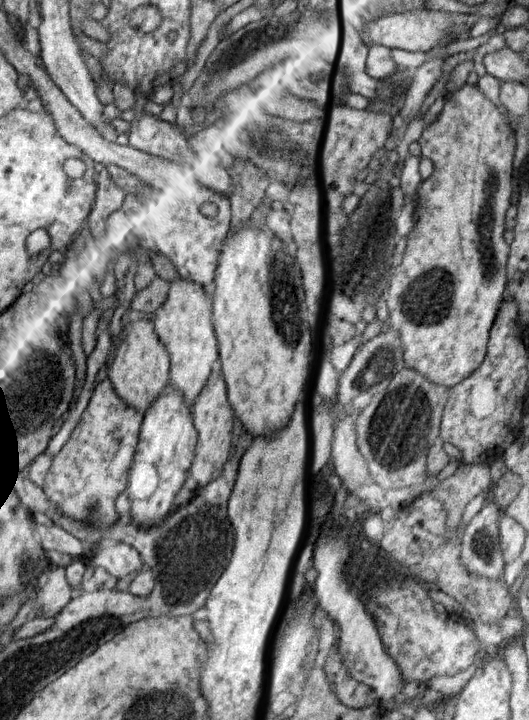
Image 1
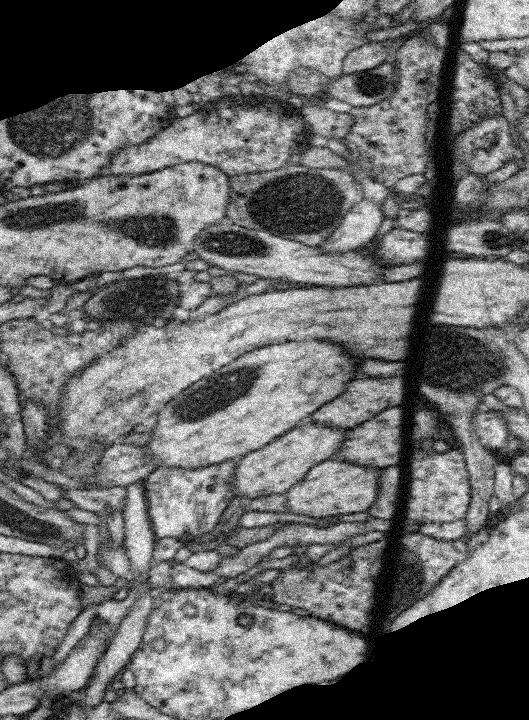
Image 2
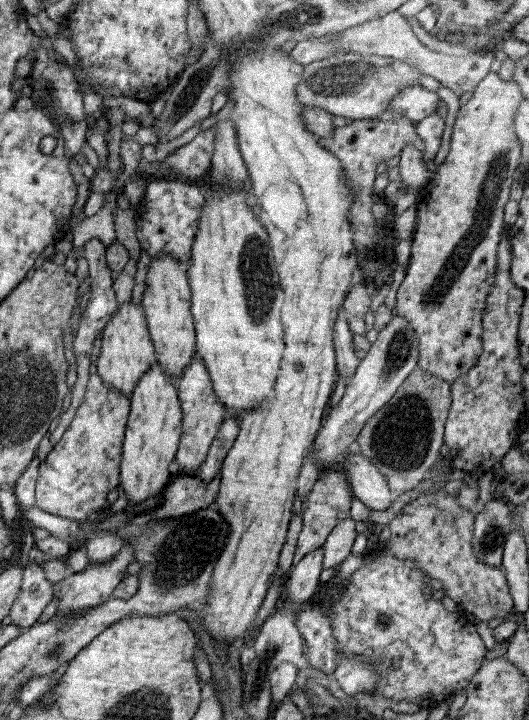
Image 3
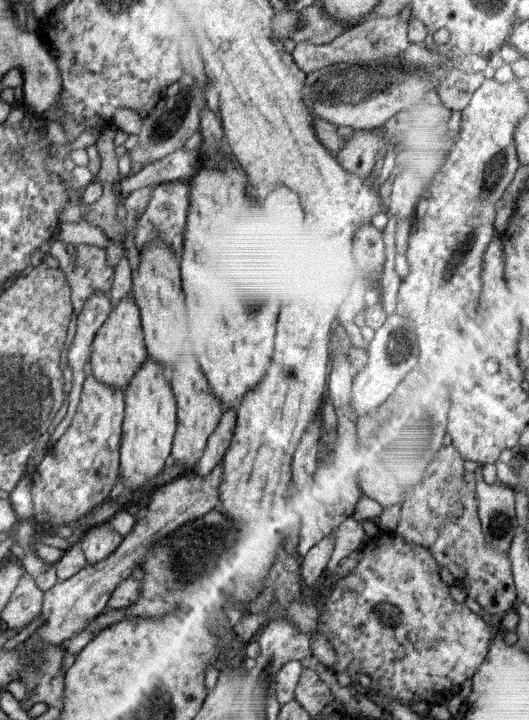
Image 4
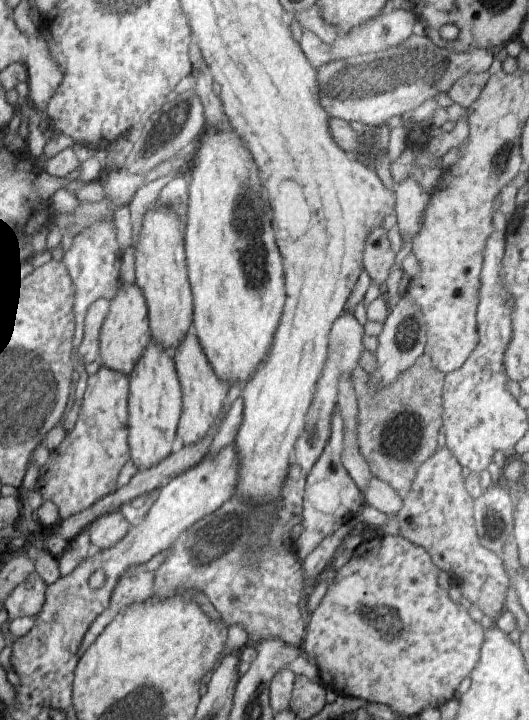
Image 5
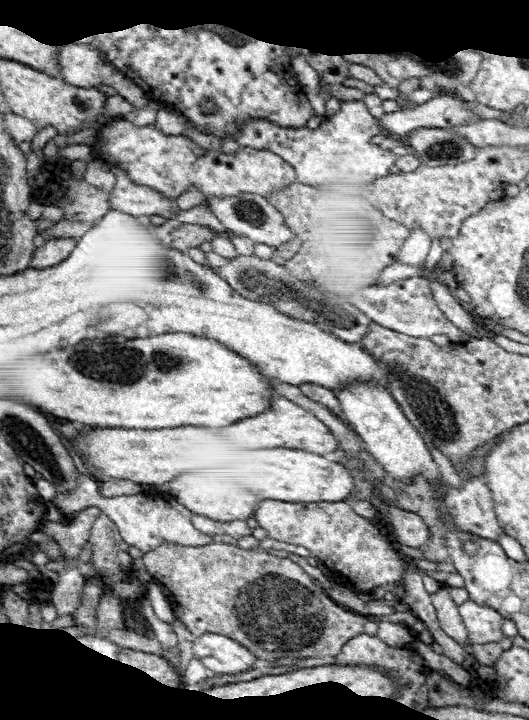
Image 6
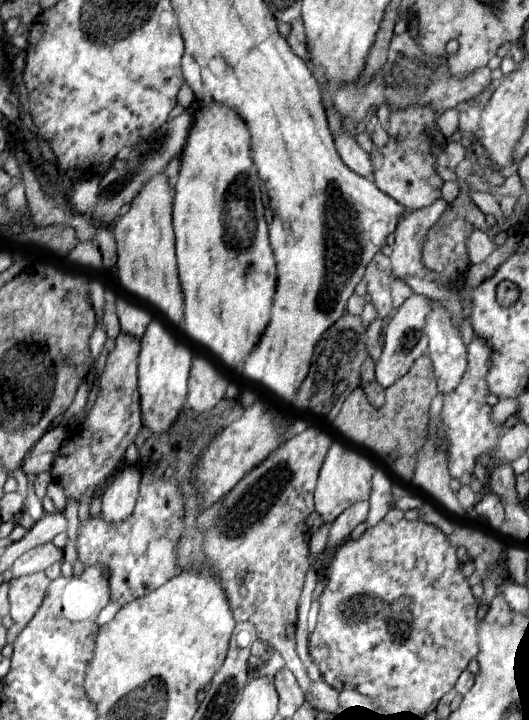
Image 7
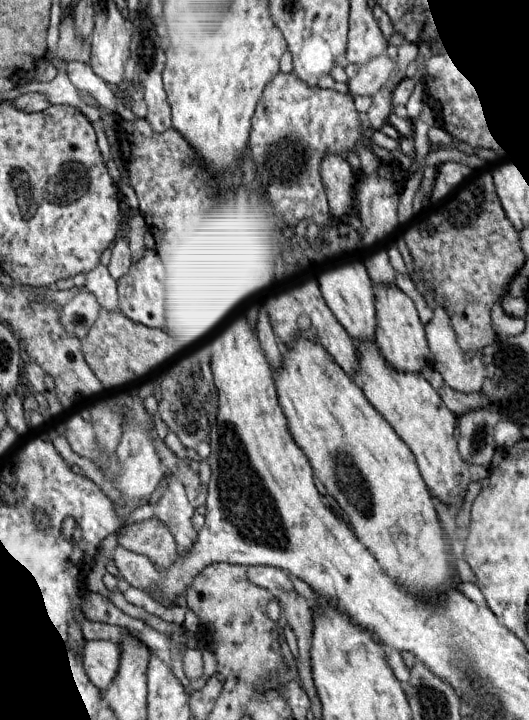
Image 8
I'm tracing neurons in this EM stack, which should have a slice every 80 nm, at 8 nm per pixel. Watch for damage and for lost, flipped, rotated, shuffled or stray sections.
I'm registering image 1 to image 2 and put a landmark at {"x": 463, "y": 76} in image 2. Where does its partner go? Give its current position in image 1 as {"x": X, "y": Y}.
{"x": 432, "y": 667}

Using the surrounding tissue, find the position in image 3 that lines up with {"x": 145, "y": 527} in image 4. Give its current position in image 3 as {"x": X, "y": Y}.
{"x": 150, "y": 521}

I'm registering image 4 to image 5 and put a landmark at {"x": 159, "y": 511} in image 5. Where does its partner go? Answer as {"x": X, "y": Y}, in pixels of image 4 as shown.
{"x": 154, "y": 517}

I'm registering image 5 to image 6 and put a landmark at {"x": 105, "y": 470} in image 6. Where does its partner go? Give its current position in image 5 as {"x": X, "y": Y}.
{"x": 140, "y": 212}

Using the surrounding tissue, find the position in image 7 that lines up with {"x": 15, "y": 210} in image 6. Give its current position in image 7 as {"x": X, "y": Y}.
{"x": 386, "y": 104}

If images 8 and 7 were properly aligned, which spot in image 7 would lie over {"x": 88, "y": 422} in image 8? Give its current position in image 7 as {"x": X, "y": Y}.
{"x": 440, "y": 384}

